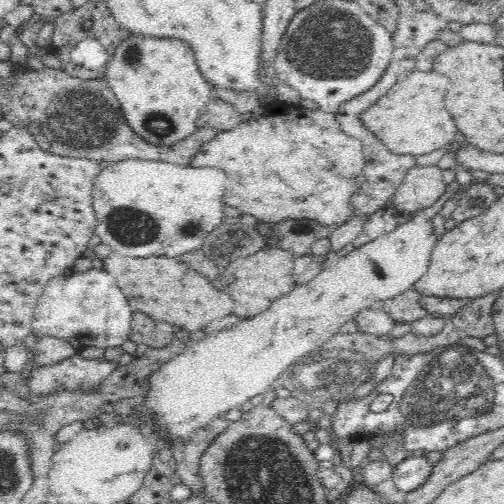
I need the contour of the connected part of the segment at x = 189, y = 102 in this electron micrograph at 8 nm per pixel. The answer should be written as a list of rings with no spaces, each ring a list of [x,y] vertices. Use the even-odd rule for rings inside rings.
[[[131,33],[117,46],[112,60],[107,63],[104,78],[114,91],[126,123],[134,133],[148,143],[160,146],[171,145],[190,136],[198,128],[196,120],[200,118],[201,110],[214,97],[213,86],[200,72],[192,47],[177,38],[143,37]]]

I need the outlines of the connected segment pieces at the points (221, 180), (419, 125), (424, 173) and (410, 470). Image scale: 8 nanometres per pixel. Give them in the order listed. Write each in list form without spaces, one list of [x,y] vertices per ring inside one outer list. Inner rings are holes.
[[[124,159],[118,162],[111,162],[104,167],[98,176],[95,176],[94,184],[92,187],[92,201],[93,208],[96,211],[97,228],[95,235],[100,238],[102,244],[110,246],[119,256],[122,257],[139,257],[149,258],[152,256],[164,256],[167,258],[176,259],[183,256],[187,252],[195,251],[200,249],[206,240],[206,236],[216,230],[220,224],[224,223],[224,208],[222,206],[222,200],[224,200],[224,188],[226,188],[226,173],[219,168],[214,167],[200,167],[192,168],[192,166],[176,166],[176,164],[166,162],[154,162],[154,160],[138,160],[138,159]]]
[[[415,70],[406,80],[400,81],[396,88],[392,88],[386,96],[382,96],[368,110],[360,114],[360,120],[370,132],[373,132],[384,142],[384,146],[394,154],[410,154],[419,157],[432,150],[438,150],[450,144],[456,136],[456,124],[450,112],[444,108],[444,96],[450,88],[450,80],[442,73],[420,72]],[[434,142],[436,144],[422,144]]]
[[[417,164],[406,172],[389,208],[395,213],[418,214],[434,206],[446,189],[447,184],[442,179],[442,169],[438,165]]]
[[[424,455],[402,460],[392,472],[392,479],[398,491],[410,493],[423,486],[429,480],[432,466]]]

